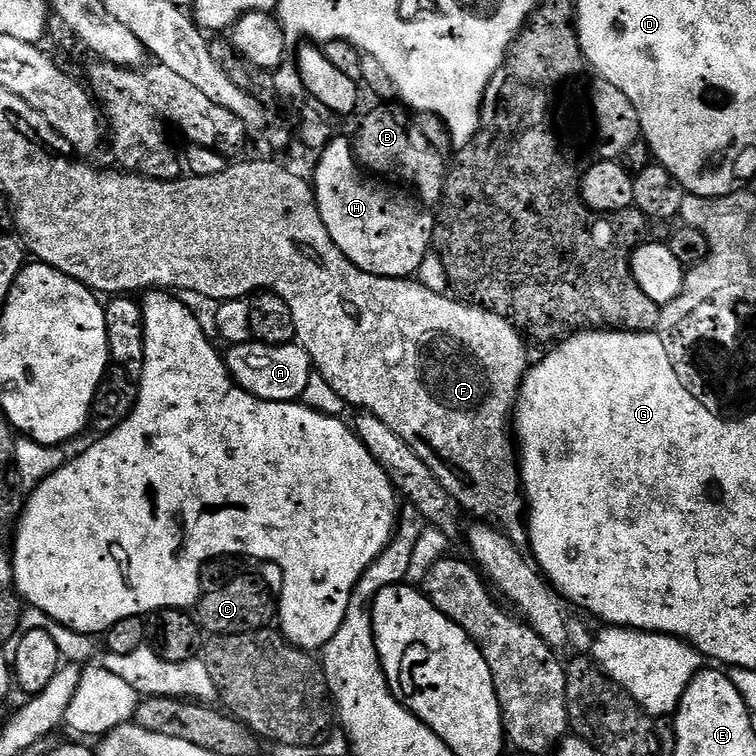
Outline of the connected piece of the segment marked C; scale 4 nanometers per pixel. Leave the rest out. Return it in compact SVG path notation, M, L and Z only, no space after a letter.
M251 558L209 560L200 571L198 623L205 633L212 636L260 632L277 619L283 589L282 570L269 560Z

